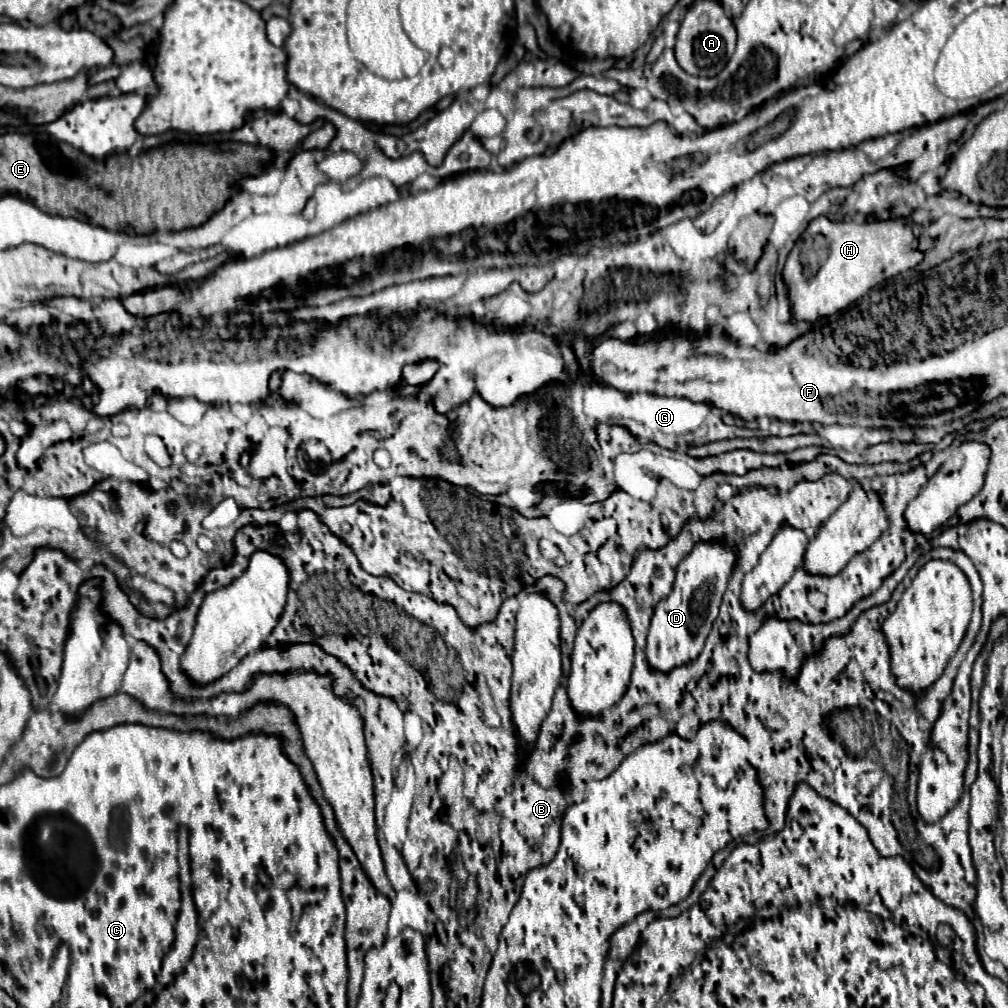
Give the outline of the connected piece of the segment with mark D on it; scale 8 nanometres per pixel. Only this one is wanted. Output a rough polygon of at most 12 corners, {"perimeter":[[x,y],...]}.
{"perimeter":[[698,541],[654,607],[648,663],[698,657],[738,545]]}

